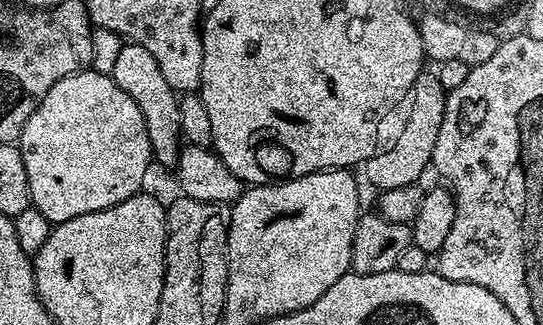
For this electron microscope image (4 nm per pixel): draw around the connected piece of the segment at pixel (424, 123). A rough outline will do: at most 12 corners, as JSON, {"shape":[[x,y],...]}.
{"shape":[[429,68],[415,76],[413,122],[397,150],[371,155],[377,192],[420,183],[430,169],[445,95]]}

